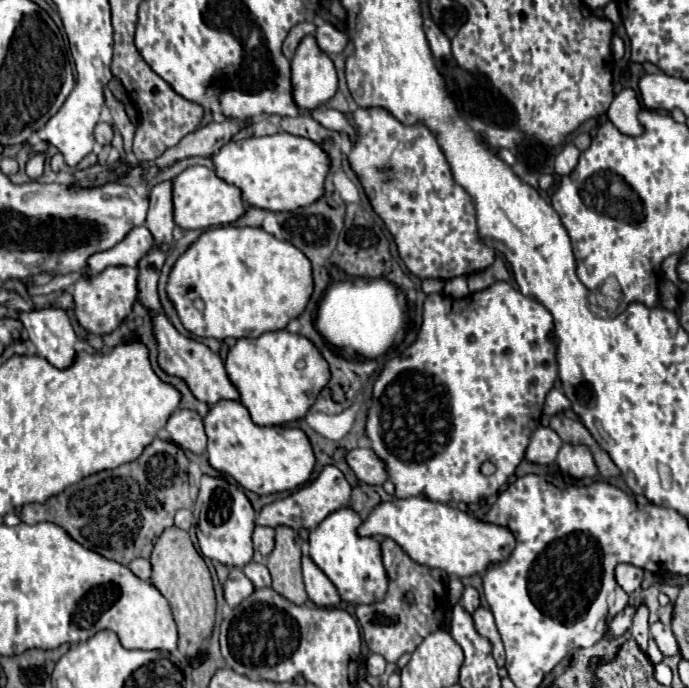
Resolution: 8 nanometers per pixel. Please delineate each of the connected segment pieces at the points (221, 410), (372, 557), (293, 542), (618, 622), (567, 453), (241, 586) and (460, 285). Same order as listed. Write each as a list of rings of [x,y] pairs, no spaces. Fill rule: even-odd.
[[[222,400],[210,408],[208,416],[204,418],[204,428],[208,436],[208,460],[218,472],[230,474],[242,488],[252,490],[256,494],[276,494],[284,490],[294,490],[308,482],[314,470],[314,452],[310,446],[308,436],[300,428],[286,428],[286,426],[258,426],[252,422],[248,408],[236,400]]]
[[[348,506],[326,516],[310,532],[310,558],[332,580],[342,600],[352,604],[374,604],[376,600],[382,600],[384,592],[388,590],[388,574],[384,572],[380,542],[372,536],[360,536],[360,524],[360,514]]]
[[[276,528],[276,548],[266,558],[266,566],[272,574],[272,588],[294,604],[306,604],[308,594],[304,590],[300,572],[300,538],[292,528]]]
[[[630,604],[630,606],[626,606],[626,608],[612,620],[610,630],[612,630],[614,634],[624,634],[624,632],[630,628],[630,624],[632,624],[632,616],[634,616],[636,608],[638,608],[638,604]]]
[[[564,444],[556,458],[562,472],[574,478],[592,478],[598,474],[594,458],[584,444]]]
[[[230,568],[230,576],[224,582],[224,598],[230,608],[238,606],[244,598],[248,598],[254,592],[252,582],[240,572],[240,568]]]
[[[458,276],[458,278],[452,278],[446,282],[444,286],[444,294],[450,296],[450,298],[466,298],[470,292],[468,292],[468,284],[466,284],[466,278],[464,276]]]

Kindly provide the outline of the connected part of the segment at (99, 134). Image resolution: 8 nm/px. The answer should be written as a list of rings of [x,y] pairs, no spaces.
[[[100,122],[100,124],[96,126],[96,130],[94,130],[94,136],[96,136],[96,142],[98,142],[100,146],[106,146],[106,144],[110,144],[110,142],[112,142],[114,130],[112,130],[112,126],[110,126],[110,124]]]

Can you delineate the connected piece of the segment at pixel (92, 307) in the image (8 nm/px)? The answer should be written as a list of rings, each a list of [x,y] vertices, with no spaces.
[[[112,266],[100,272],[98,276],[80,278],[74,284],[74,302],[76,302],[76,318],[84,330],[90,330],[94,334],[106,334],[112,332],[132,310],[132,304],[138,296],[138,268],[128,266]]]

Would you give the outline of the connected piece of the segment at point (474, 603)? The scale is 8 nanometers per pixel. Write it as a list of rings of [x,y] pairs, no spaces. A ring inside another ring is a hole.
[[[468,586],[468,588],[464,590],[464,596],[462,596],[460,604],[462,604],[462,608],[464,608],[468,614],[472,614],[472,612],[474,612],[474,610],[480,606],[480,596],[478,596],[476,588]]]

